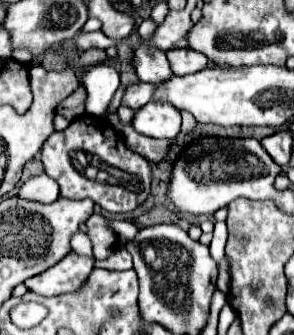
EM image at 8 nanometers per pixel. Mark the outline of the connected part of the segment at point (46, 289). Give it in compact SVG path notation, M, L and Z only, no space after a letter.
M70 251L54 267L26 279L24 283L30 291L46 297L56 293L78 293L84 287L86 279L90 277L92 269L94 269L94 257Z

